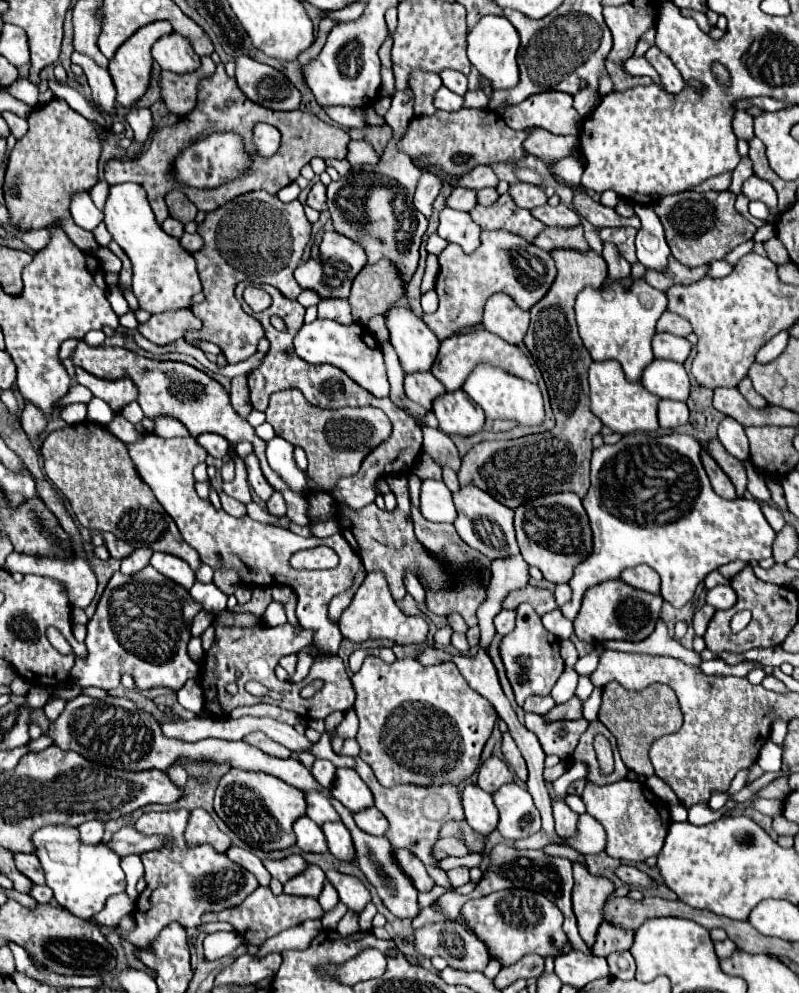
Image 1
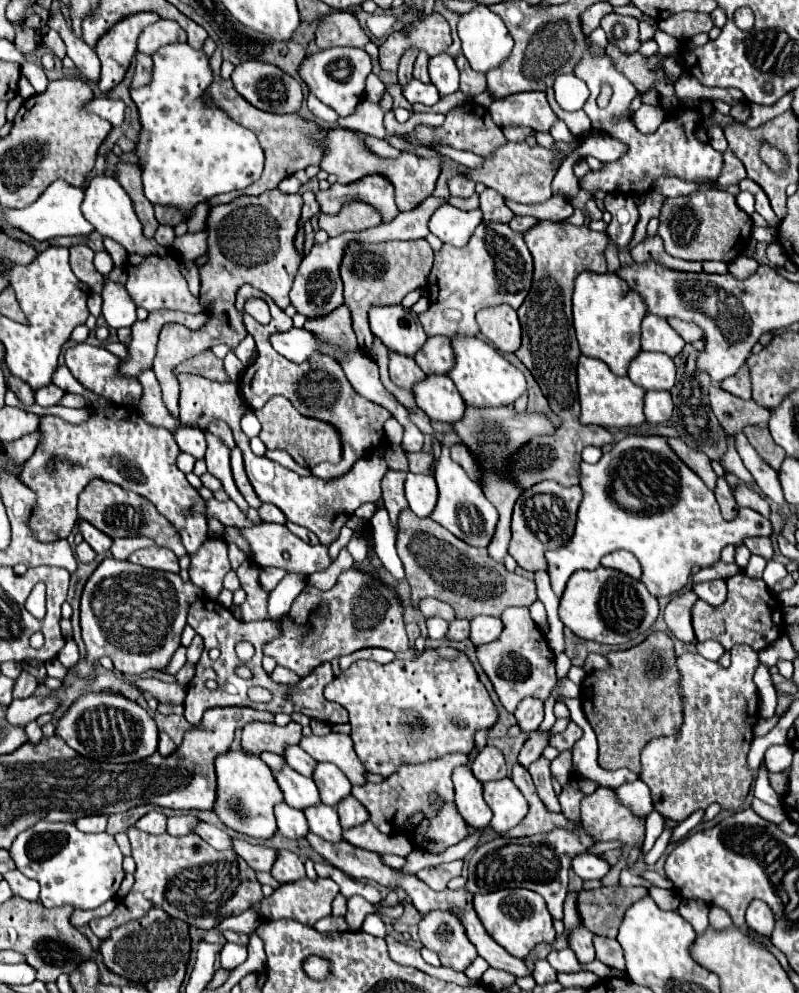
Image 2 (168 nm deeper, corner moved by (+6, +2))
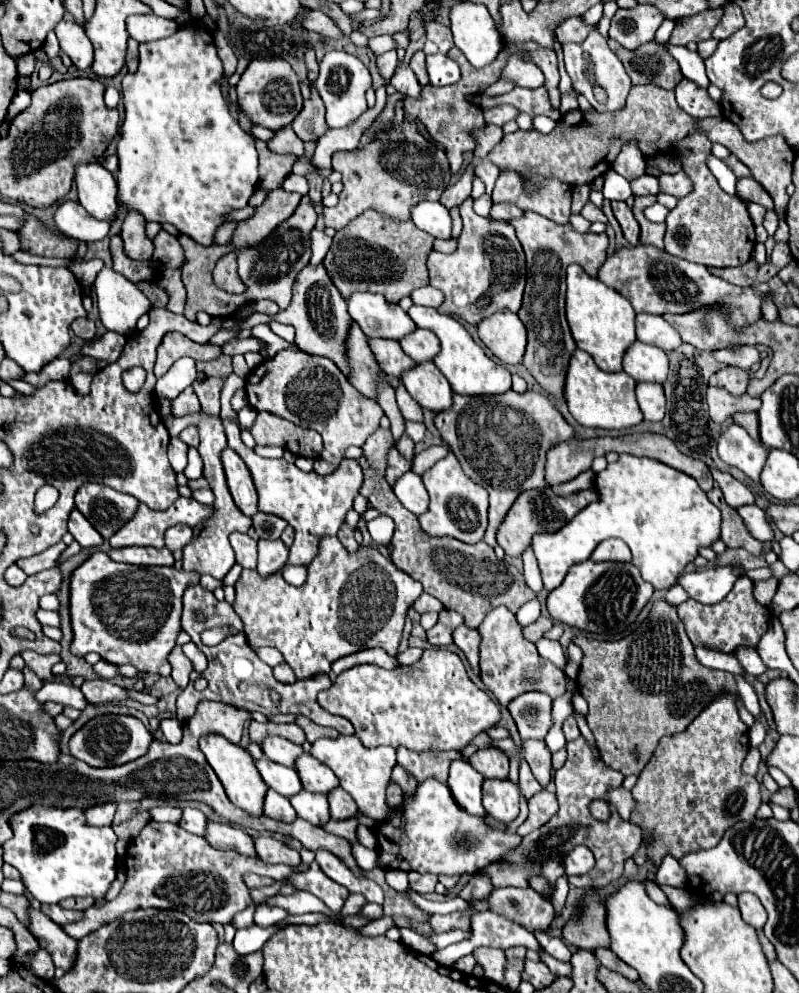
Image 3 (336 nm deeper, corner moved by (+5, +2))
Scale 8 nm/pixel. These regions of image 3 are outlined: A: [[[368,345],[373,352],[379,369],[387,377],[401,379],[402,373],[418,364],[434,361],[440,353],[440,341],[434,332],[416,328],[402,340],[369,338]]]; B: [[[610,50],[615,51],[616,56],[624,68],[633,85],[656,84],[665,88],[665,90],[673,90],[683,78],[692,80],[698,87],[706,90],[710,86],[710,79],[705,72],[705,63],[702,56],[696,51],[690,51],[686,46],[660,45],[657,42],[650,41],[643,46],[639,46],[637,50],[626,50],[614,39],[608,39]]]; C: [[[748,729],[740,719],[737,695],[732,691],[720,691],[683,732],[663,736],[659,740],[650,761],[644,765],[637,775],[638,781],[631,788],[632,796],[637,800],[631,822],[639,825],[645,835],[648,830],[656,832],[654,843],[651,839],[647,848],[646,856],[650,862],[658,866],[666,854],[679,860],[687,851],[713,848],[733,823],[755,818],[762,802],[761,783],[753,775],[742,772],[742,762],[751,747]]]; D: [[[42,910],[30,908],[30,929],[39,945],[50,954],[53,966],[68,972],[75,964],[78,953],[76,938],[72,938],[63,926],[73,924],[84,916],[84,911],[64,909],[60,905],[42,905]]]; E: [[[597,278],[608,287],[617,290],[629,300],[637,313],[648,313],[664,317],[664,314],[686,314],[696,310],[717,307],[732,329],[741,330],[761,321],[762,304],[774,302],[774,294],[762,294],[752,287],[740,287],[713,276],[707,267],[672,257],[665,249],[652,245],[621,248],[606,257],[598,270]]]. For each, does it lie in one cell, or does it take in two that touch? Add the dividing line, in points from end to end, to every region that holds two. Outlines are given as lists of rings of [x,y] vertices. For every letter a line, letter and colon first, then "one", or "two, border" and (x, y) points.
A: two, border (399, 341), (403, 351), (417, 364)
B: two, border (666, 45), (666, 50), (677, 62), (683, 77)
C: one
D: two, border (40, 910), (51, 919), (62, 927)
E: one

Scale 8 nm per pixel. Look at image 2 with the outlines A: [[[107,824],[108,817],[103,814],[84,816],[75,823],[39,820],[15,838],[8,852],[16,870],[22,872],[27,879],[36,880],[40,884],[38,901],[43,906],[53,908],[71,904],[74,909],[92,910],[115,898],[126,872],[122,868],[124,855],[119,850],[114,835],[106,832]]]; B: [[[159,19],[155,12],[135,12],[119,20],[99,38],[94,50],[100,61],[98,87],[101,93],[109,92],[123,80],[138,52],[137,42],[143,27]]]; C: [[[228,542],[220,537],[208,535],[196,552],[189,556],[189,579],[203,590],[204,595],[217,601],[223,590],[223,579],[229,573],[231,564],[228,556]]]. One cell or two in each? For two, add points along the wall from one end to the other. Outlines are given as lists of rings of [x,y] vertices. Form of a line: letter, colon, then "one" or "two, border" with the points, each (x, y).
A: two, border (75, 823), (82, 831), (105, 831)
B: one
C: one

